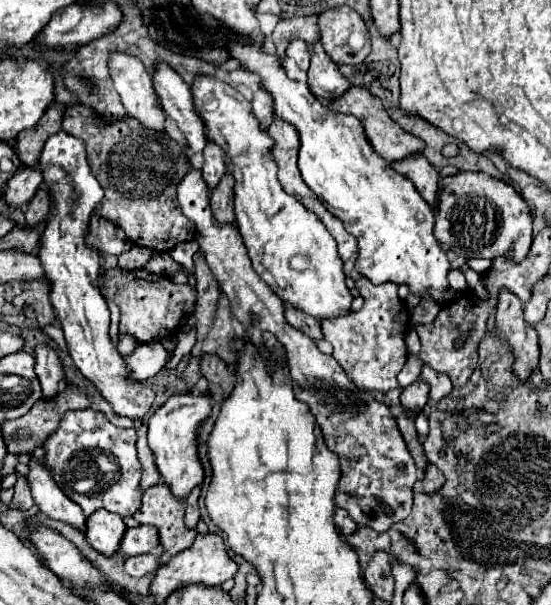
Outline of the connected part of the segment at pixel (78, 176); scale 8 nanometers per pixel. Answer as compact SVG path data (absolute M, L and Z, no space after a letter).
M59 131L55 135L51 135L41 151L41 159L39 159L39 169L43 173L43 181L47 183L47 187L51 187L51 195L55 195L57 191L57 185L59 181L71 181L69 183L69 193L67 197L71 199L71 205L69 205L69 213L67 215L59 215L57 211L51 213L43 233L41 233L41 243L39 243L39 259L41 259L41 265L45 269L45 277L49 281L49 301L55 309L55 315L57 319L61 321L61 329L65 331L65 341L67 341L67 347L69 347L69 355L75 363L75 367L89 379L93 381L99 391L103 393L103 399L109 401L113 405L113 411L115 413L121 413L121 415L127 415L131 419L141 419L149 413L151 405L153 405L153 399L155 399L155 393L151 391L149 385L143 385L139 381L133 381L129 379L129 369L127 365L123 363L119 351L115 349L115 345L111 343L111 337L109 337L109 307L99 291L99 283L97 283L97 273L99 273L99 249L87 245L87 235L89 235L89 219L91 215L95 213L95 207L97 203L103 199L103 187L99 185L99 181L95 179L95 175L91 173L89 169L89 163L87 163L87 157L85 157L85 145L81 139L65 133L65 131Z

